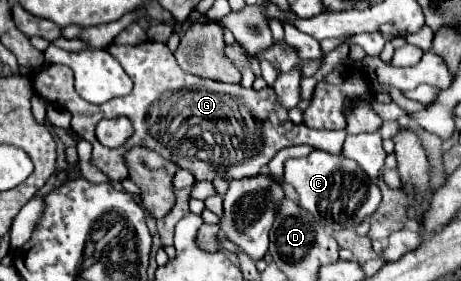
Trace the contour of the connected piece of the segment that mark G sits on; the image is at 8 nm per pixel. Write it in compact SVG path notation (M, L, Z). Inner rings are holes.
M143 41L139 45L115 45L109 47L129 77L133 79L133 91L125 97L93 105L81 99L73 89L73 71L67 65L47 65L43 71L31 73L33 91L47 103L55 103L71 111L71 129L93 145L91 163L103 171L111 181L127 177L123 165L123 147L109 149L95 137L95 125L101 119L127 117L133 123L133 135L125 147L145 145L161 153L165 159L189 169L197 181L213 181L217 175L231 181L249 175L257 175L283 147L311 145L333 155L341 155L347 131L313 131L305 125L289 121L285 109L275 109L273 89L243 89L241 85L229 85L221 81L201 79L181 71L173 53L165 43Z

